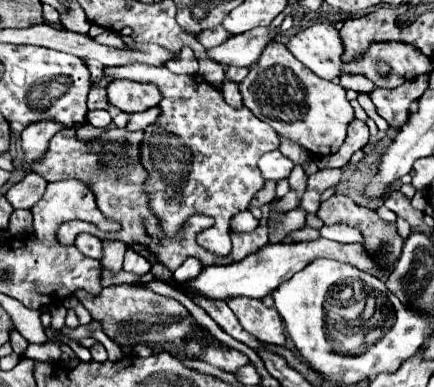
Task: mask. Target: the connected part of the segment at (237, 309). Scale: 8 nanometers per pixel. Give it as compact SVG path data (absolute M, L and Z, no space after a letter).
M233 298L227 302L237 320L241 322L243 330L253 334L257 340L269 342L269 344L285 344L285 330L283 330L283 318L279 318L279 312L273 306L263 304L263 300L255 298Z

